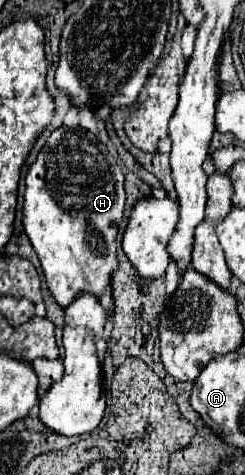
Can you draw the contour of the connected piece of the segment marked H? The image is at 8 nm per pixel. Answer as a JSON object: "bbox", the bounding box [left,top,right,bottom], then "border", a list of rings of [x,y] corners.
{"bbox":[22,127,124,309],"border":[[[60,127],[52,131],[26,175],[22,225],[40,259],[48,291],[62,309],[66,309],[80,293],[90,293],[100,299],[106,293],[106,287],[112,285],[112,275],[118,269],[116,235],[124,217],[124,207],[124,175],[106,145],[94,133],[78,127]]]}

